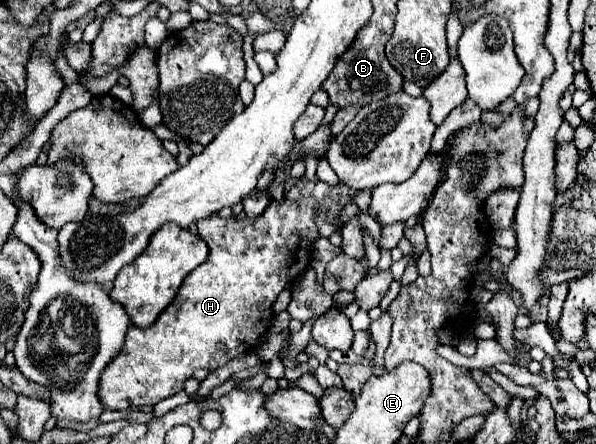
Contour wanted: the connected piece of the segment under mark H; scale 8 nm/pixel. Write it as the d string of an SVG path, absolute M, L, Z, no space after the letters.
M300 177L296 185L284 193L282 201L272 199L264 213L254 219L222 219L218 215L212 215L198 221L198 235L210 247L210 255L204 265L200 265L198 269L194 269L194 273L190 273L190 277L186 277L182 289L178 291L178 297L174 297L174 301L160 313L154 325L146 329L128 329L124 349L118 353L118 357L114 357L114 361L110 361L100 377L100 401L104 403L104 409L124 411L128 407L156 405L158 401L182 391L184 381L190 379L196 369L214 371L224 367L230 359L254 351L258 341L270 329L270 321L274 317L272 305L276 297L282 293L282 289L290 289L300 273L304 273L308 267L312 243L320 237L314 219L322 217L336 229L342 229L344 223L340 213L348 203L352 203L354 195L356 193L352 189L346 189L346 185L342 183L332 187L322 181L308 181L306 177Z

